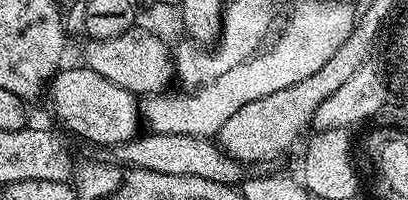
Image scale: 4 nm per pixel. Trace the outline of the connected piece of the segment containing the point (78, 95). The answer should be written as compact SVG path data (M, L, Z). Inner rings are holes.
M86 66L67 68L55 73L49 84L51 104L59 115L59 120L75 136L83 140L92 140L95 144L116 146L134 139L141 120L141 104L138 104L136 93L125 90L109 78L97 74Z

